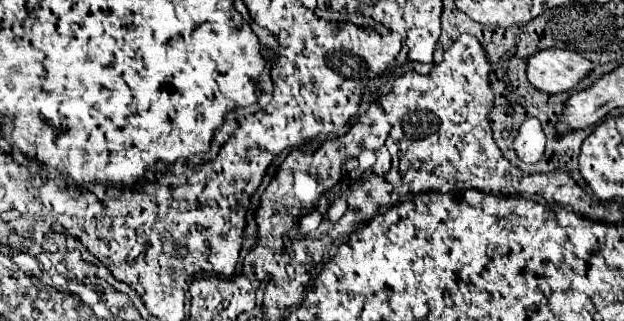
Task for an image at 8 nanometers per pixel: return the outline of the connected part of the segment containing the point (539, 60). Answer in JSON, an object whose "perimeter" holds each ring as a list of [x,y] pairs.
{"perimeter":[[[545,49],[529,57],[527,77],[531,85],[545,93],[571,91],[593,71],[593,63],[579,53]]]}

